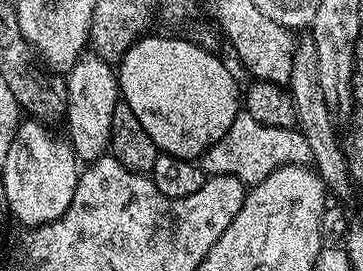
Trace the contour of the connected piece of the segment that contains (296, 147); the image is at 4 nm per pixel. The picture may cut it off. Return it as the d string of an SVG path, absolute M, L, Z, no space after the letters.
M246 111L240 112L233 119L229 131L217 139L201 158L201 165L211 175L233 175L241 179L244 186L250 187L261 183L274 169L286 165L312 164L313 158L309 151L309 142L298 128L282 129L272 125L257 123Z

